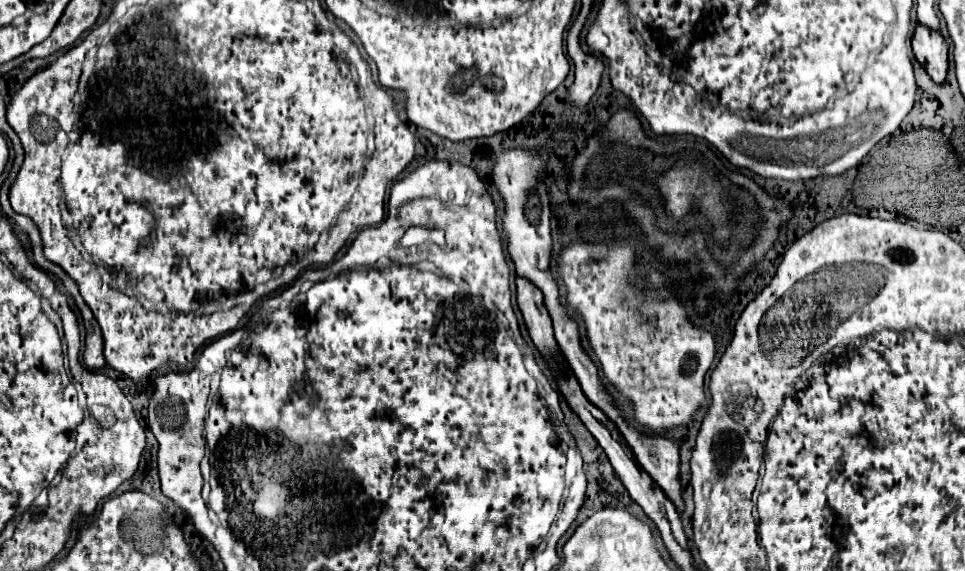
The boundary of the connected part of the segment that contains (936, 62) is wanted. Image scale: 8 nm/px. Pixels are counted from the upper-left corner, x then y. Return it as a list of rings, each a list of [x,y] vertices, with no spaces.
[[[917,24],[911,42],[913,42],[915,58],[925,66],[925,70],[931,74],[931,78],[935,82],[943,84],[945,76],[947,76],[949,44],[941,36],[941,32],[933,32],[931,28],[925,28],[923,24]]]

